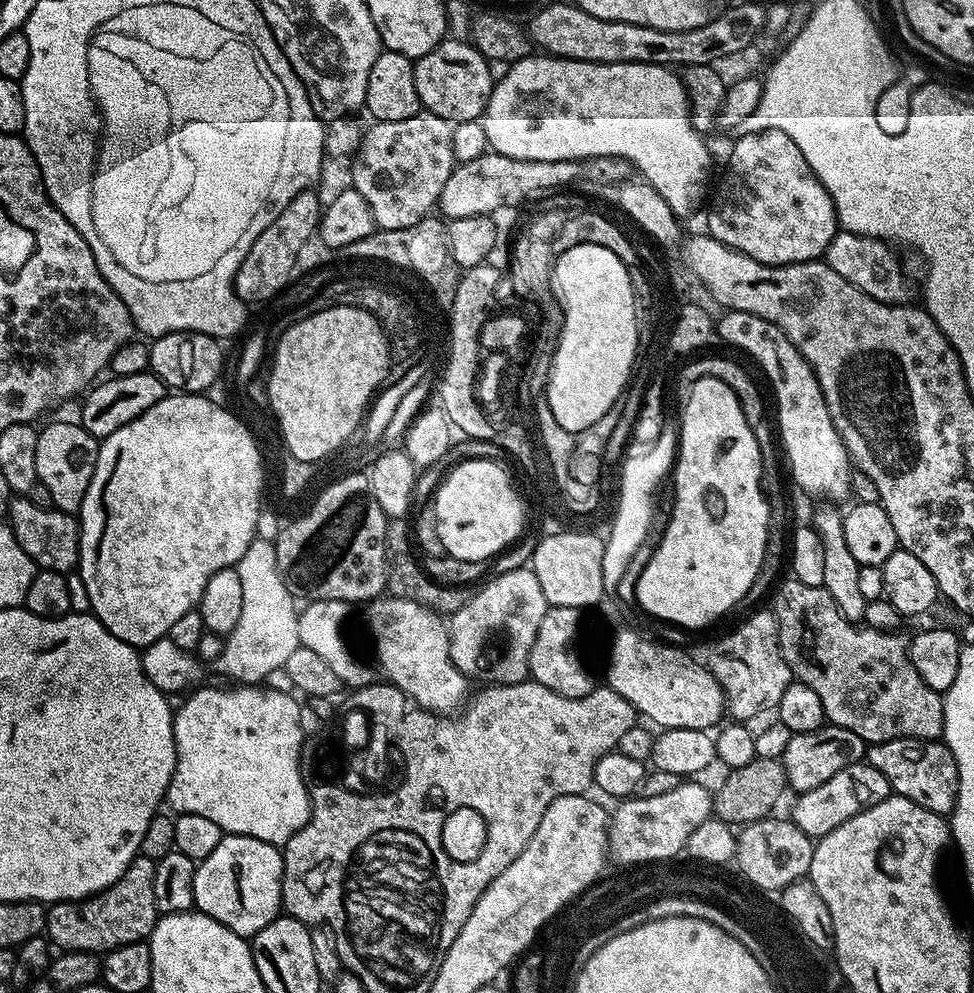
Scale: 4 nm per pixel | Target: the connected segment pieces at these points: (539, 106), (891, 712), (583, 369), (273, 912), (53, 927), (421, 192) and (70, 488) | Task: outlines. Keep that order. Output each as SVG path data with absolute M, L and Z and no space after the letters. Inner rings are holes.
M529 54L525 60L511 65L504 77L497 79L492 86L492 93L488 105L484 107L482 123L486 130L488 147L493 152L509 156L515 160L593 160L596 156L613 156L622 158L632 165L637 173L641 172L643 179L670 206L670 210L677 218L685 218L700 204L704 196L704 187L708 184L708 148L704 145L705 137L697 132L691 124L690 105L688 92L684 88L681 77L671 67L663 64L595 64L581 60L562 60L547 54Z
M787 578L775 585L774 594L776 597L772 600L770 611L776 618L776 630L780 642L780 653L784 655L789 666L792 667L792 675L797 681L806 686L810 686L810 690L814 690L814 694L818 694L818 698L822 698L822 710L826 717L827 723L839 724L849 716L850 727L855 732L863 733L864 723L867 722L868 716L872 716L872 740L873 745L881 744L887 740L940 740L944 735L944 697L941 693L934 691L930 686L922 680L922 675L918 674L915 669L915 664L911 660L909 652L909 641L900 637L899 631L894 632L879 632L867 626L861 626L859 623L847 620L844 615L838 610L838 606L834 602L834 598L830 598L830 594L822 586L808 586L793 578Z
M574 246L570 250L559 253L555 257L556 265L550 268L550 283L552 286L552 294L560 303L560 311L562 313L562 323L558 333L558 339L555 341L554 351L551 353L552 366L549 370L547 381L547 397L550 410L557 419L558 425L565 428L571 434L579 434L587 428L592 428L618 401L625 395L624 387L628 384L628 375L632 372L632 363L636 360L636 347L640 344L640 328L638 323L637 304L635 300L635 290L632 288L633 273L630 271L629 265L622 263L618 258L614 258L614 254L610 254L610 250L602 250L602 246Z
M225 834L222 842L214 846L213 852L205 860L199 861L194 874L195 907L210 918L222 922L234 934L251 938L282 912L282 882L284 881L284 857L275 844L267 844L253 836L233 836Z
M137 855L130 866L113 882L95 896L73 903L53 904L46 912L46 936L57 949L65 952L113 952L127 944L147 941L158 919L154 898L156 860Z
M423 110L410 118L398 119L397 122L375 121L363 131L360 149L357 152L352 168L351 187L358 190L365 198L374 214L377 227L386 229L406 229L429 215L438 203L442 188L456 165L453 154L453 134L451 123L438 118L433 112Z
M79 422L48 424L44 429L39 429L38 450L34 454L36 479L42 486L46 486L53 509L71 514L79 513L90 486L90 478L94 478L96 455L99 452L97 437L91 436Z

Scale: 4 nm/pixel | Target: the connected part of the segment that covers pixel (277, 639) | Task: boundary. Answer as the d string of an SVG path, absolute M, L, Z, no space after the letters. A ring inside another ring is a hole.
M257 538L253 540L235 570L238 578L242 578L242 618L238 618L238 626L234 626L234 630L229 632L223 641L224 648L228 651L228 665L225 666L224 672L228 676L233 676L236 679L233 681L239 682L241 685L256 686L267 681L264 679L271 672L279 673L284 667L286 658L290 658L290 654L294 654L294 650L301 647L298 604L278 570L276 546L271 539Z

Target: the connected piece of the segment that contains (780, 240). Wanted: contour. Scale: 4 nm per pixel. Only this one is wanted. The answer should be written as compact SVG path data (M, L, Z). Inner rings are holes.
M777 128L746 132L739 138L708 208L707 235L763 264L820 260L838 231L836 207L802 158L802 150Z

